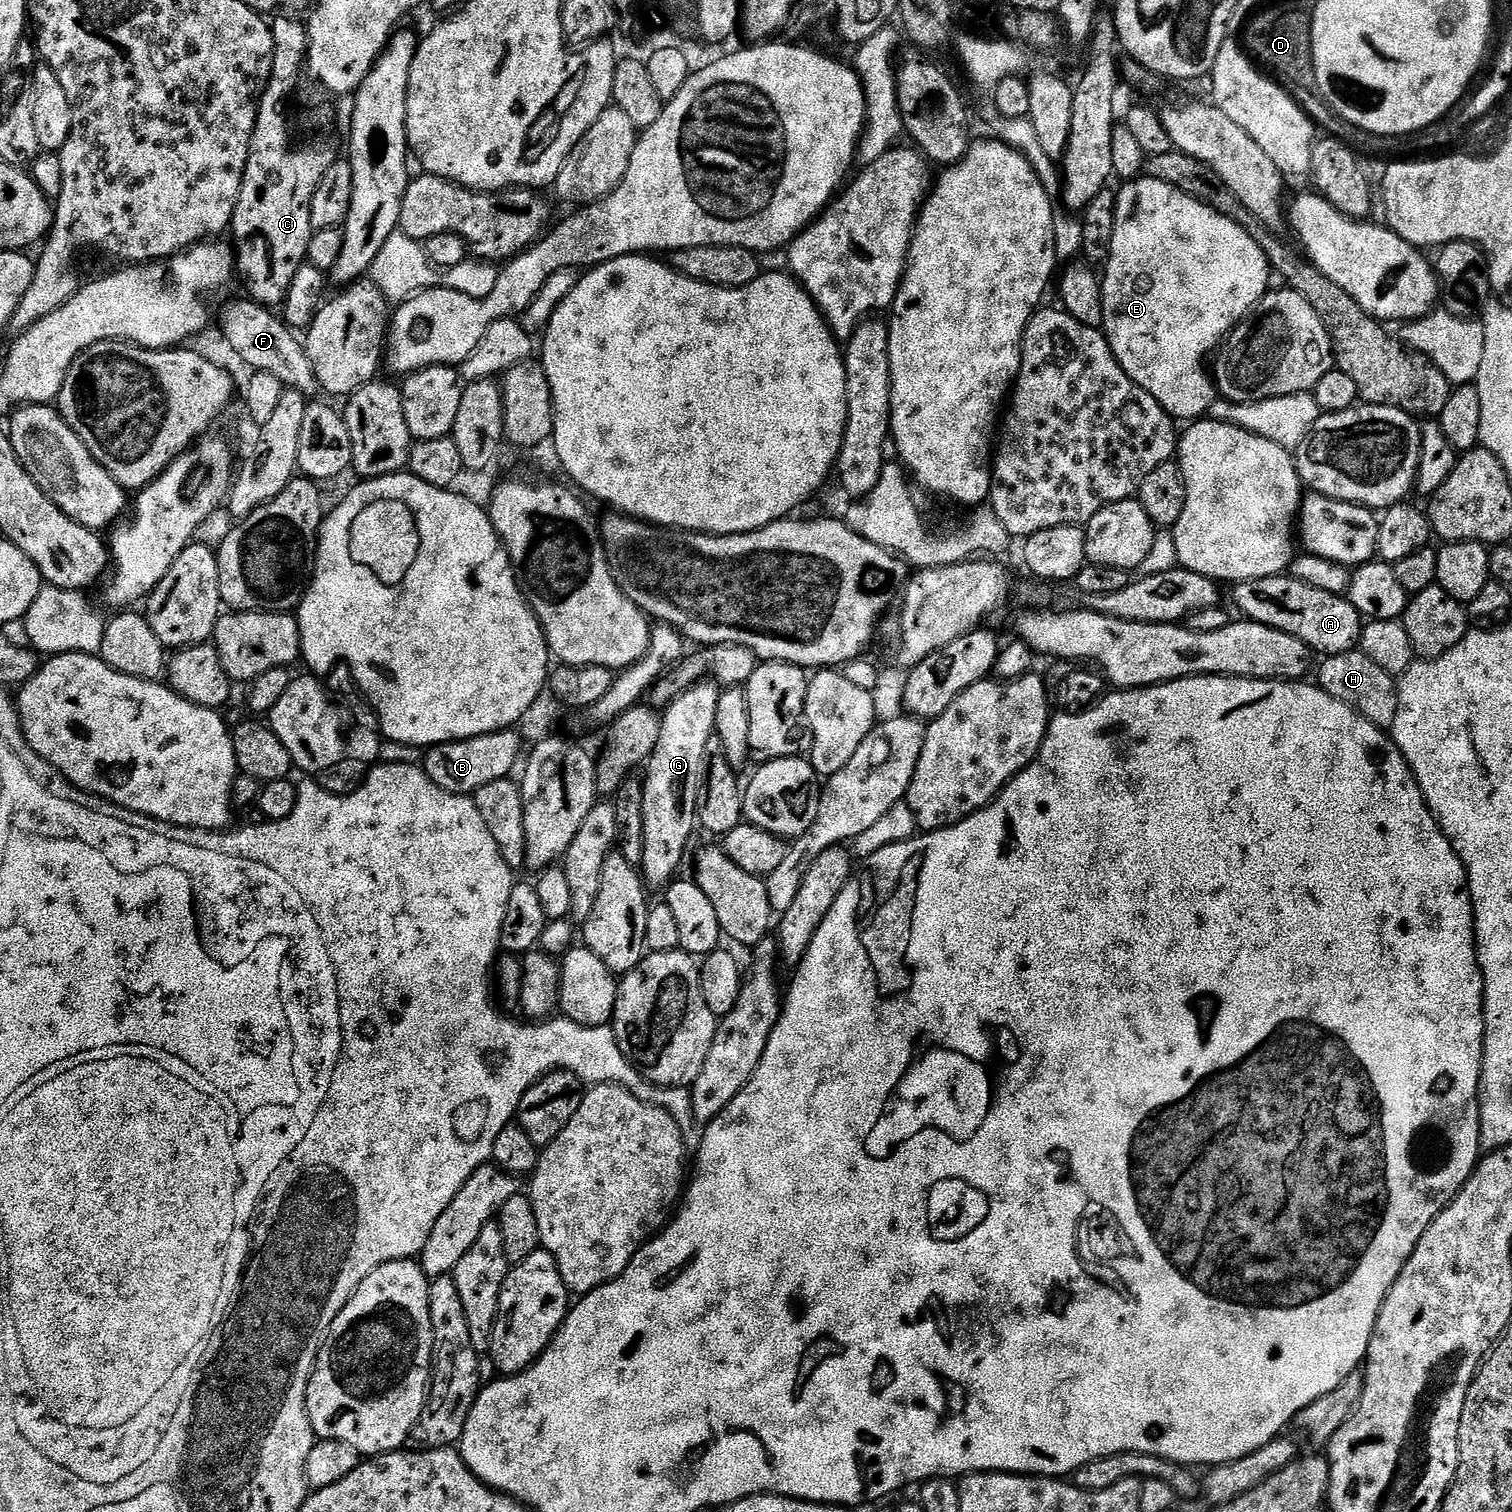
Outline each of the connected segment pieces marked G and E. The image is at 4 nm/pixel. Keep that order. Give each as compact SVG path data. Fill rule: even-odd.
M697 682L691 688L684 689L671 704L663 709L658 730L658 746L654 746L652 757L646 761L648 777L643 777L644 801L644 863L642 875L649 885L671 885L680 863L684 860L684 851L688 848L688 839L698 832L698 809L704 781L706 765L710 760L708 743L713 743L718 714L718 698L721 689L712 682Z
M1137 178L1125 183L1123 187L1124 189L1119 189L1116 192L1114 238L1112 239L1111 248L1107 249L1106 252L1106 263L1103 265L1103 267L1105 266L1104 276L1102 274L1102 283L1100 285L1102 331L1112 348L1114 358L1120 363L1124 373L1133 382L1142 390L1146 390L1146 394L1150 394L1150 398L1158 401L1167 410L1173 421L1195 422L1207 417L1212 405L1217 403L1218 400L1213 377L1209 373L1208 376L1204 373L1204 359L1208 355L1211 357L1221 347L1222 341L1227 337L1228 333L1245 319L1244 315L1251 308L1255 309L1259 305L1260 299L1268 295L1270 291L1270 285L1268 285L1268 276L1270 277L1268 259L1266 254L1262 254L1258 242L1254 242L1254 238L1250 238L1250 234L1242 226L1238 226L1230 218L1218 214L1218 210L1214 210L1210 206L1182 194L1182 190L1178 190L1174 186L1166 186L1166 182Z

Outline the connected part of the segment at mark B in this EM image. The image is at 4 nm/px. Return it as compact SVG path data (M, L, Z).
M505 730L449 744L434 744L427 749L422 767L433 782L442 786L442 790L459 796L472 796L479 788L486 786L486 782L509 779L513 775L512 767L516 763L519 765L521 760L519 734L516 730Z

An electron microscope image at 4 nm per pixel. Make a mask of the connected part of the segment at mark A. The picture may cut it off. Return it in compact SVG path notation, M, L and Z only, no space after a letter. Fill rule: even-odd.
M1290 574L1241 580L1233 583L1231 588L1232 600L1243 619L1282 630L1301 640L1313 653L1333 656L1351 652L1360 643L1360 611L1344 596L1326 594L1326 590L1318 590L1318 586L1298 582Z

